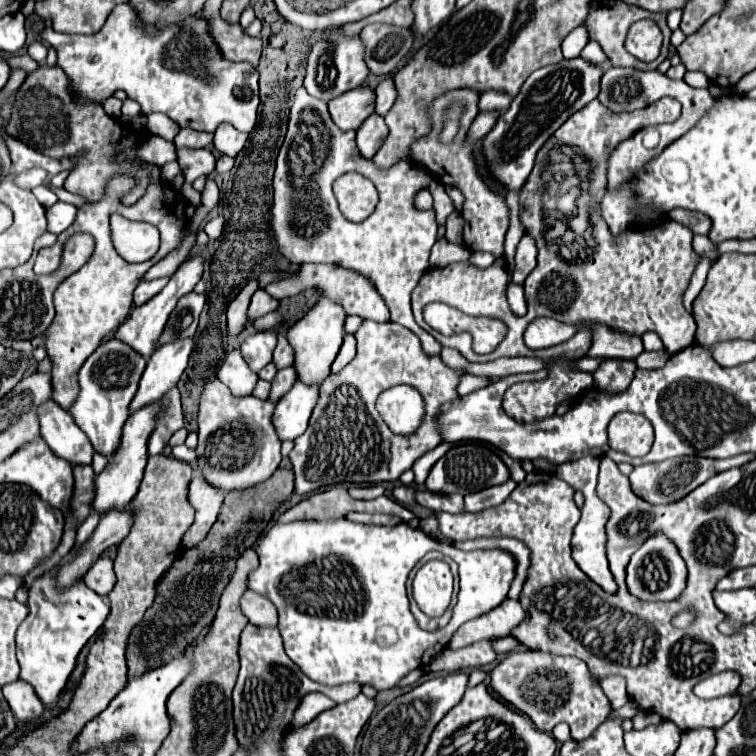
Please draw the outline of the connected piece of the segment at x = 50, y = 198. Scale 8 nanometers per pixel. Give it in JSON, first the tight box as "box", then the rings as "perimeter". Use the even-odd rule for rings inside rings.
{"box":[32,186,58,208],"perimeter":[[[38,186],[38,188],[34,188],[32,192],[34,192],[34,196],[38,198],[38,202],[40,202],[44,208],[50,208],[52,204],[56,204],[56,202],[58,202],[56,194],[54,194],[52,190],[48,190],[46,186]]]}

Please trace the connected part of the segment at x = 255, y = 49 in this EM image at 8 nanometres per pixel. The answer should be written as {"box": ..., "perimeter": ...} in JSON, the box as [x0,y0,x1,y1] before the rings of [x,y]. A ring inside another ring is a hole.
{"box":[210,18,262,66],"perimeter":[[[210,18],[210,32],[214,34],[214,42],[218,42],[222,50],[222,58],[232,62],[246,60],[252,66],[258,66],[262,54],[260,36],[246,36],[240,24],[226,24],[222,18]]]}

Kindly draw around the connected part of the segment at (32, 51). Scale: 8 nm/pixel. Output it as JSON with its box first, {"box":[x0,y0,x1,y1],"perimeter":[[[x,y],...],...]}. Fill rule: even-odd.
{"box":[28,42,48,64],"perimeter":[[[34,42],[34,44],[28,46],[28,56],[34,58],[38,64],[42,64],[46,60],[46,52],[48,52],[48,48],[44,44],[40,44],[40,42]]]}

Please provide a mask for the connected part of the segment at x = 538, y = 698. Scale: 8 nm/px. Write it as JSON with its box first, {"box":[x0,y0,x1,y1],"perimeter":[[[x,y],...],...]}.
{"box":[490,650,612,742],"perimeter":[[[542,650],[508,654],[496,668],[490,670],[490,688],[516,710],[526,714],[538,730],[552,730],[558,722],[566,722],[572,738],[578,742],[586,740],[612,710],[586,662],[576,656],[558,656]]]}

